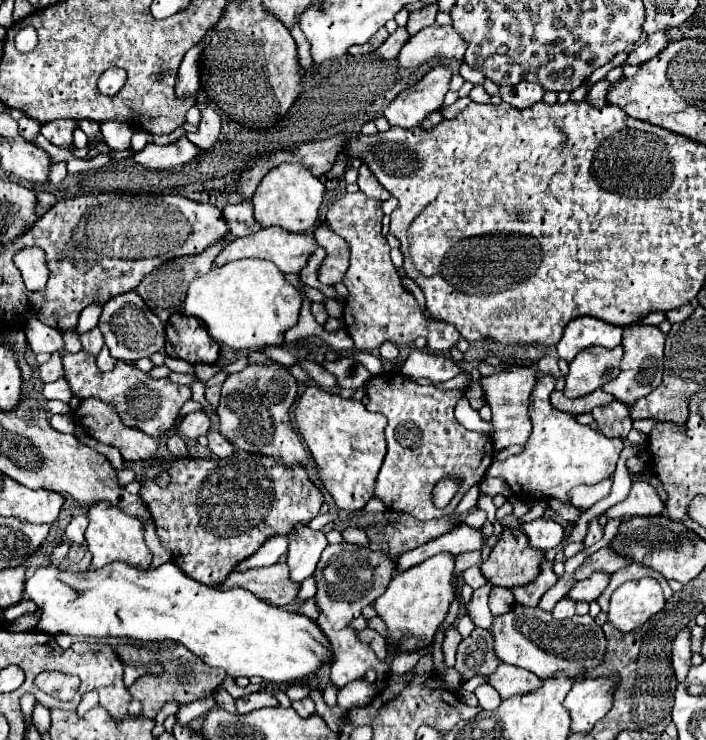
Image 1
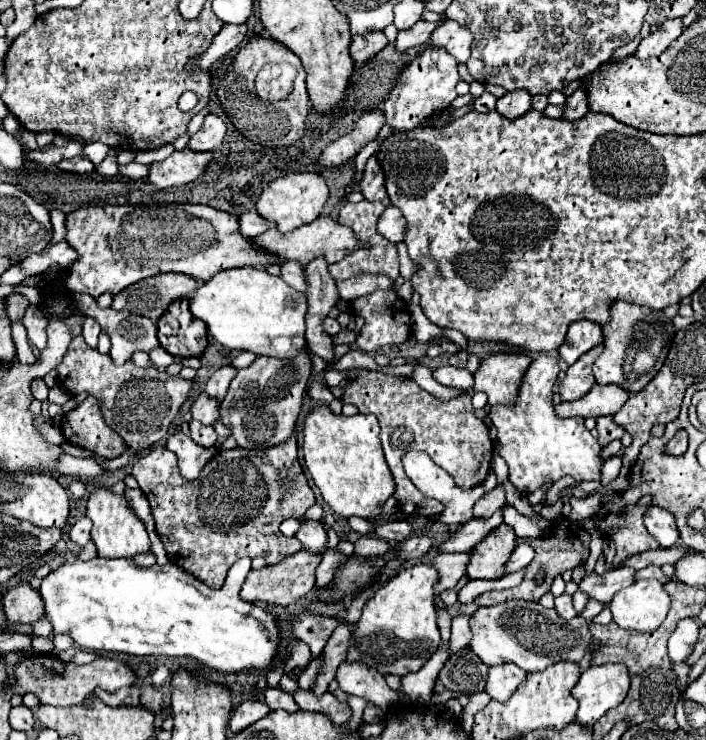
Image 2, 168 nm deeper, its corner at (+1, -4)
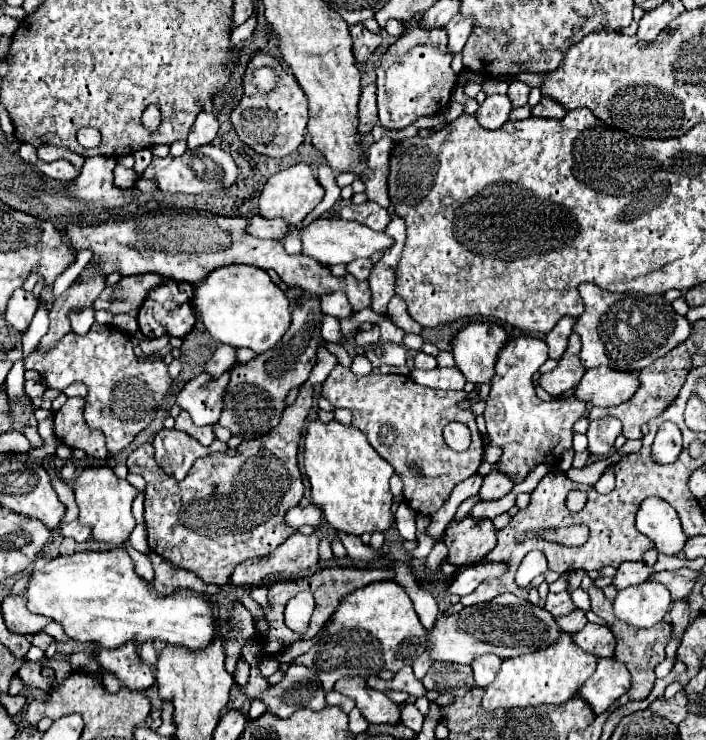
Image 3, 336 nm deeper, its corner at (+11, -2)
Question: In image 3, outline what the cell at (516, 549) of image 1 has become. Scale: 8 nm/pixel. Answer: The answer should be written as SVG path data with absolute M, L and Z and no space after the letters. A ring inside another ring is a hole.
M466 516L462 520L452 520L444 532L444 544L448 546L448 560L454 566L476 564L496 546L496 528L492 520L472 520L472 516Z

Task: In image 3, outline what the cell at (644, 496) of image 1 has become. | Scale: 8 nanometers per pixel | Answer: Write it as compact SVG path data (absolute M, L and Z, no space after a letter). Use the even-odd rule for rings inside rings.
M646 498L636 514L636 528L646 534L660 554L678 556L688 542L676 510L662 498Z

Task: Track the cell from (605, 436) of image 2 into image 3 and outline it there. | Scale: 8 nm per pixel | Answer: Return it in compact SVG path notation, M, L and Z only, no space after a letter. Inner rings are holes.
M604 416L600 420L590 422L590 428L586 432L588 436L588 448L592 454L604 456L612 450L614 440L622 434L622 424L614 416Z

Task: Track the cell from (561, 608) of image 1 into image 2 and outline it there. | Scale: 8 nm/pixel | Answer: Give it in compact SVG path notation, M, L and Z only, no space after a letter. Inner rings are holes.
M562 594L556 598L556 612L564 618L564 620L570 620L576 616L576 610L572 606L572 596L570 594Z

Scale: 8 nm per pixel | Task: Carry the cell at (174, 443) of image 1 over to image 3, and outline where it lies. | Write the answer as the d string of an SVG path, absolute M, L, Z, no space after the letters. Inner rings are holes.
M160 430L154 436L152 446L156 462L164 468L164 472L174 476L176 480L184 480L198 458L228 450L226 442L214 440L210 446L204 447L192 440L192 436L178 430Z

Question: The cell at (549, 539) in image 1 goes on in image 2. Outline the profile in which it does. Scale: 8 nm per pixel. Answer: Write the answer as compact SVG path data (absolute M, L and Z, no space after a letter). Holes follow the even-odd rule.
M518 544L514 554L512 554L512 560L508 562L510 566L506 566L506 574L528 566L532 562L532 558L534 558L534 548L530 544Z

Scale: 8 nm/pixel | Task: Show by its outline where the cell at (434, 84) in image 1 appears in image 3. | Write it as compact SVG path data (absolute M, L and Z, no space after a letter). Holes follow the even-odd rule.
M422 14L402 20L402 36L384 52L376 70L378 86L378 118L388 130L402 130L420 116L432 116L442 106L446 108L458 74L452 72L452 54L448 52L448 34L444 28L426 28L420 24Z

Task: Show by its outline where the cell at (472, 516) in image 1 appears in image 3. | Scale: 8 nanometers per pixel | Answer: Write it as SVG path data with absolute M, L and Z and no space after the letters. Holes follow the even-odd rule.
M492 468L492 472L488 476L484 476L484 484L480 488L480 498L482 500L498 500L502 496L506 496L512 490L512 480L508 480L508 476L504 476L502 472L498 472L498 468Z

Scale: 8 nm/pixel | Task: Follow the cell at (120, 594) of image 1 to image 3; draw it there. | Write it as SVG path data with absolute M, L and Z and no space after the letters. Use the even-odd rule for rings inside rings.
M124 548L52 558L42 570L32 572L24 596L30 612L60 622L72 640L96 642L102 648L118 648L134 638L140 644L154 640L198 650L206 648L212 636L226 626L218 618L216 606L192 590L176 590L168 596L156 592L152 582L144 582L134 572Z

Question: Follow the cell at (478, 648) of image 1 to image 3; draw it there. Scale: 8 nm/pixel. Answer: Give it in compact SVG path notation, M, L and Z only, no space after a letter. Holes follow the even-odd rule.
M434 662L422 682L426 690L450 692L454 696L464 696L474 686L472 668L454 662Z

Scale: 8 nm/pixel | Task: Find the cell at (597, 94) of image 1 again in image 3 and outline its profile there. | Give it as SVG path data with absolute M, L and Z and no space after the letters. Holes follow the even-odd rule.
M542 98L534 108L532 108L532 116L542 116L542 118L562 118L566 114L566 110L550 100L550 98Z

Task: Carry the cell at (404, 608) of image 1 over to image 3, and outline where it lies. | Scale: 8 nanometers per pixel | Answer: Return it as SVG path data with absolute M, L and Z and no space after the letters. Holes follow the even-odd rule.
M384 580L384 582L372 582L364 588L358 588L356 592L346 594L340 600L328 626L324 628L324 634L318 638L320 646L312 646L306 654L298 656L296 662L304 664L312 672L316 672L316 676L322 682L322 688L326 692L330 692L334 688L334 684L346 676L376 676L382 670L398 672L402 666L410 666L426 650L426 642L428 642L426 630L420 624L420 620L414 612L412 600L404 592L404 588L392 580Z

